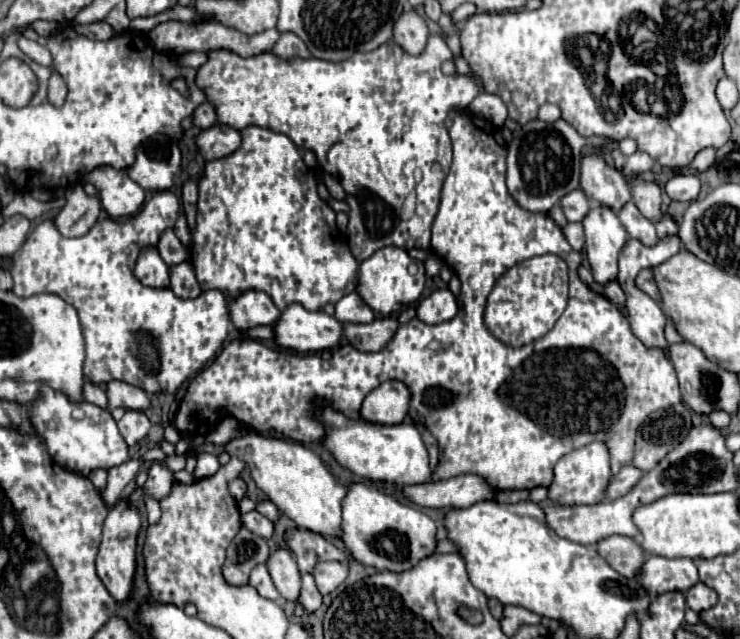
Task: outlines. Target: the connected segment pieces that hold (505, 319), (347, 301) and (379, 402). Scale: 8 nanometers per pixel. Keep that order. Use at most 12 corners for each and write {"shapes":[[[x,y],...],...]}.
{"shapes":[[[557,255],[519,261],[489,293],[485,327],[509,347],[553,329],[567,307]],[[353,291],[335,303],[341,323],[373,321],[371,307]],[[385,381],[365,397],[361,417],[381,425],[409,413],[409,387]]]}

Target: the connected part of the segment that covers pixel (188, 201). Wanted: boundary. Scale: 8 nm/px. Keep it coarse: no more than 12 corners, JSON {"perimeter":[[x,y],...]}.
{"perimeter":[[183,183],[183,205],[197,203],[197,183]]}

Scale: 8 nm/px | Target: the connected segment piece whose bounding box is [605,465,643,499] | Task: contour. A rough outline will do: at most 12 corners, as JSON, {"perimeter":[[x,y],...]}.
{"perimeter":[[627,465],[611,477],[607,499],[627,495],[643,477],[643,471]]}

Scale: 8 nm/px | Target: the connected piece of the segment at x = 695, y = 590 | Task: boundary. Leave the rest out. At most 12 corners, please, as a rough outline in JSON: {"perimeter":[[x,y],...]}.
{"perimeter":[[703,583],[693,585],[685,597],[693,611],[717,603],[717,593]]}

